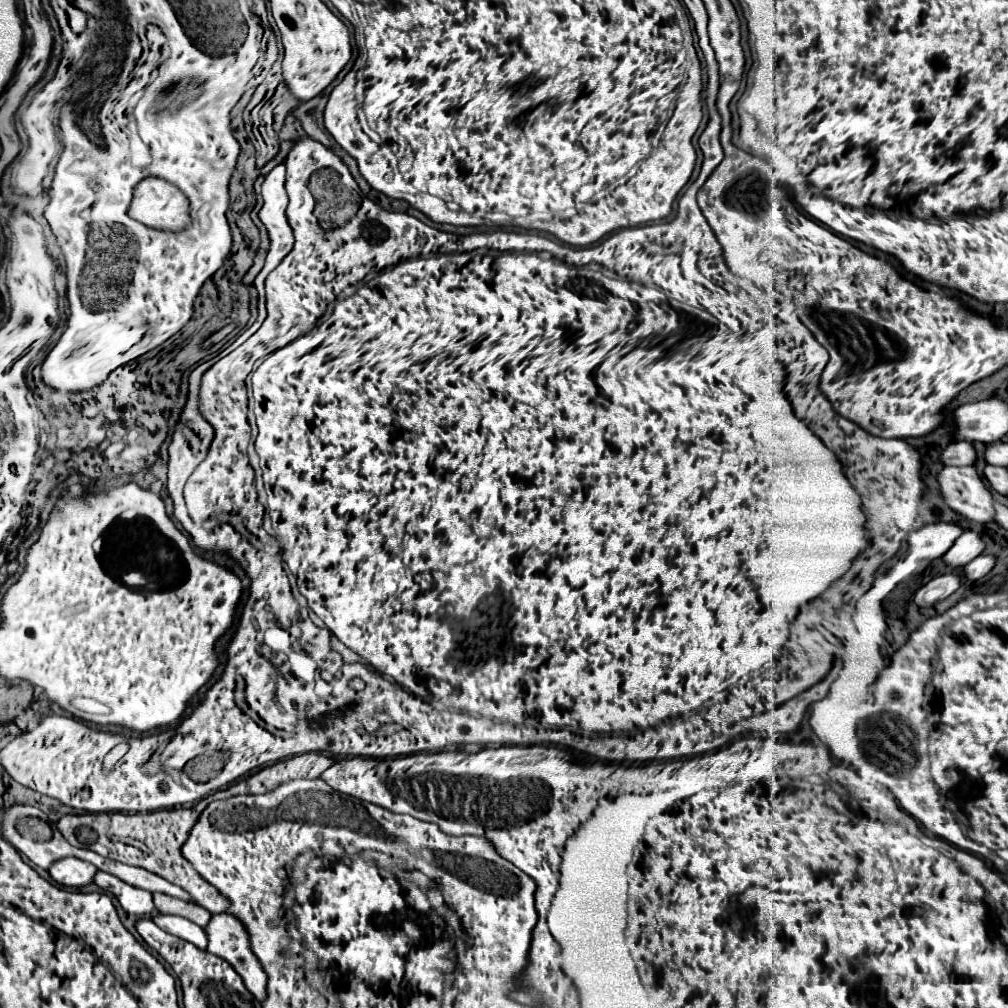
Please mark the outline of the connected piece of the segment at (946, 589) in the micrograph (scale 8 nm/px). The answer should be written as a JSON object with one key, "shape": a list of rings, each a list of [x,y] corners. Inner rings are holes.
{"shape":[[[943,574],[939,578],[933,578],[929,584],[925,584],[923,588],[917,590],[915,594],[915,602],[923,608],[925,606],[933,606],[939,600],[949,598],[953,592],[957,592],[961,588],[961,576],[959,574]]]}

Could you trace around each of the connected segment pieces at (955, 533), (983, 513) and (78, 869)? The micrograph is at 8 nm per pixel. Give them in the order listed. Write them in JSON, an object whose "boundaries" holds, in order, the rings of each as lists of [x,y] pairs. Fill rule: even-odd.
{"boundaries":[[[[947,522],[927,524],[907,538],[909,552],[923,560],[941,558],[961,534],[963,534],[963,528],[957,524],[947,524]]],[[[975,466],[943,468],[939,472],[939,486],[945,502],[967,520],[985,524],[995,518],[993,492]]],[[[67,858],[67,860],[55,862],[53,868],[49,870],[49,874],[61,886],[81,888],[81,886],[87,886],[87,884],[93,882],[97,868],[93,864],[79,860],[79,858]]]]}

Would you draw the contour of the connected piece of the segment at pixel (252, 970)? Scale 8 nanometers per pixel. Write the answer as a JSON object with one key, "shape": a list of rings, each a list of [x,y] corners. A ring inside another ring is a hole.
{"shape":[[[213,914],[205,928],[207,928],[207,934],[209,934],[209,948],[207,950],[211,954],[227,960],[235,968],[235,972],[243,978],[247,990],[257,1000],[263,1002],[267,998],[267,974],[263,970],[263,964],[259,962],[259,958],[251,950],[251,936],[249,936],[247,928],[243,926],[243,922],[233,914]]]}

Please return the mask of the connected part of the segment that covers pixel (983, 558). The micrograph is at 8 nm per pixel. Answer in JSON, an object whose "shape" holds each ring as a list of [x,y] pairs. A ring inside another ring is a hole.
{"shape":[[[981,554],[977,556],[975,560],[971,560],[965,568],[963,568],[963,574],[969,578],[969,580],[979,580],[983,576],[987,576],[995,566],[995,556],[989,556],[989,554]]]}

